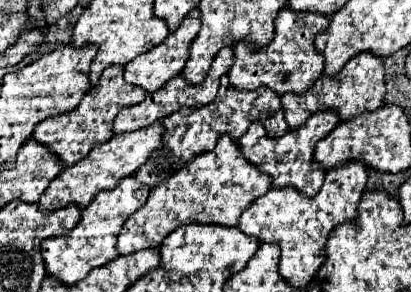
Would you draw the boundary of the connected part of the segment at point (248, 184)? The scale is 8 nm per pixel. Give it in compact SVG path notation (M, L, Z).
M223 133L217 139L213 151L205 151L189 159L181 169L173 171L169 179L163 179L151 187L147 203L135 211L123 225L117 241L119 255L129 255L147 247L159 247L163 239L175 231L175 227L185 223L217 223L217 225L237 225L239 215L253 203L253 199L265 195L271 187L269 175L259 171L257 165L245 161L239 145Z

